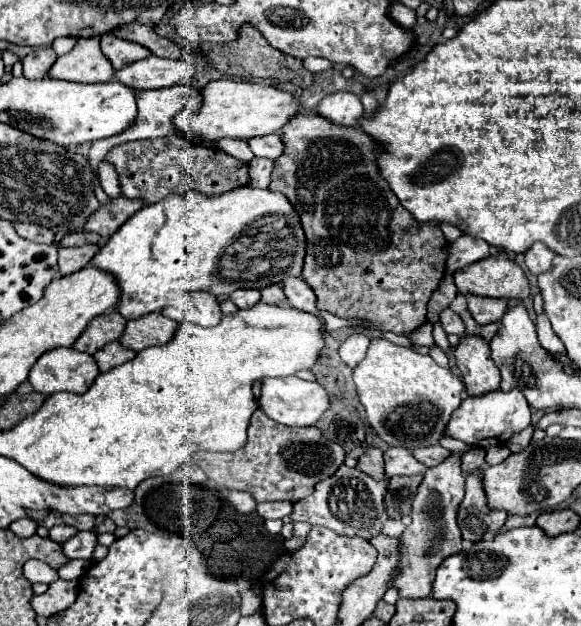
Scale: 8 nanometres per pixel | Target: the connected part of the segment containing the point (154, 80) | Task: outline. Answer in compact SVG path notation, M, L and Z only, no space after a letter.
M150 56L146 60L138 60L118 70L116 80L136 90L158 90L158 88L174 86L180 80L188 78L190 74L192 74L192 66L186 64L184 60Z

